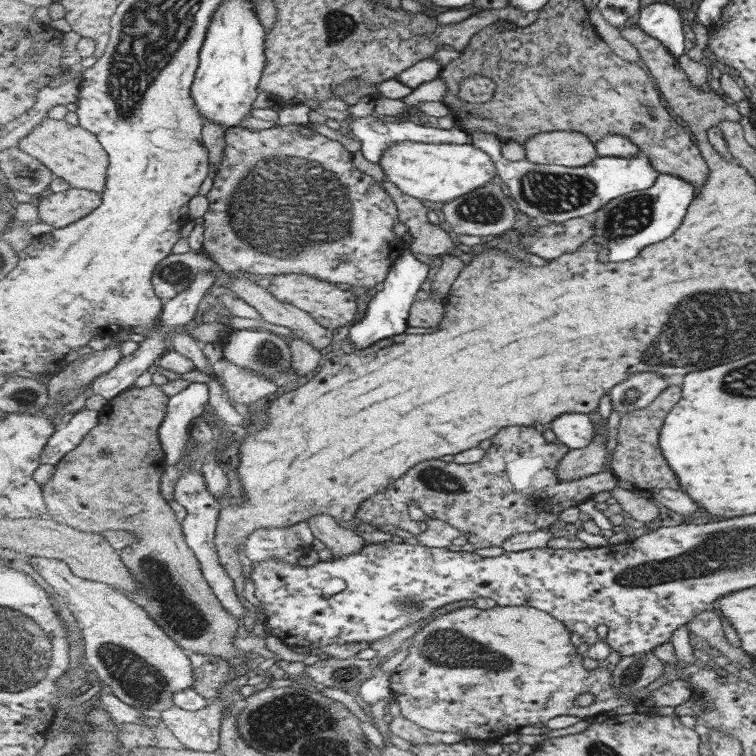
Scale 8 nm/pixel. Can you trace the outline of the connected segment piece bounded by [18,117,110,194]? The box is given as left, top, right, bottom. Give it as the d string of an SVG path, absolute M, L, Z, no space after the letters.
M46 117L19 141L18 147L45 163L56 177L63 178L72 188L101 194L106 190L110 155L99 142L97 135L80 124L73 126L64 119Z

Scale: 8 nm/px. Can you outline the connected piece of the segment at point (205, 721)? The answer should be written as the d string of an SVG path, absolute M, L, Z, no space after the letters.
M214 700L204 710L189 711L175 706L161 713L163 723L188 749L213 753L220 750L222 707L221 700Z

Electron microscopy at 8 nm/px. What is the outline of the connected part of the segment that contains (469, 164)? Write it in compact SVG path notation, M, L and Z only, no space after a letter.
M403 140L391 144L378 164L386 179L397 184L404 194L423 202L430 201L442 205L488 186L493 183L495 176L498 176L494 158L472 143L437 144Z

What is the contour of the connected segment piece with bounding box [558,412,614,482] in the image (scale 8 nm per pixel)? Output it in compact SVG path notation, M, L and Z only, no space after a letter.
M598 412L593 414L595 438L590 446L580 450L570 450L559 465L558 474L563 482L585 478L593 474L613 471L613 451L607 452L607 420L599 423Z

